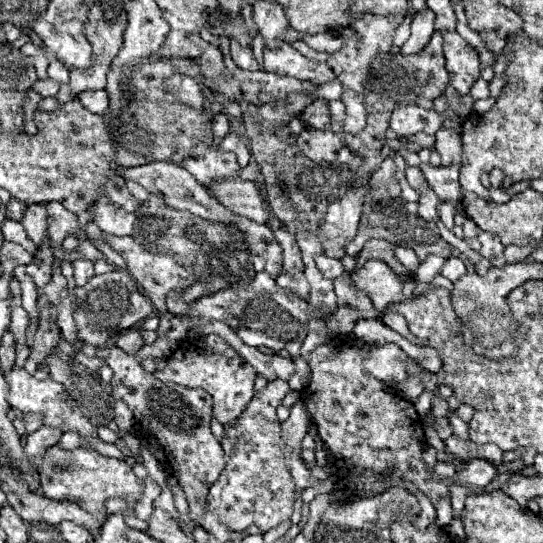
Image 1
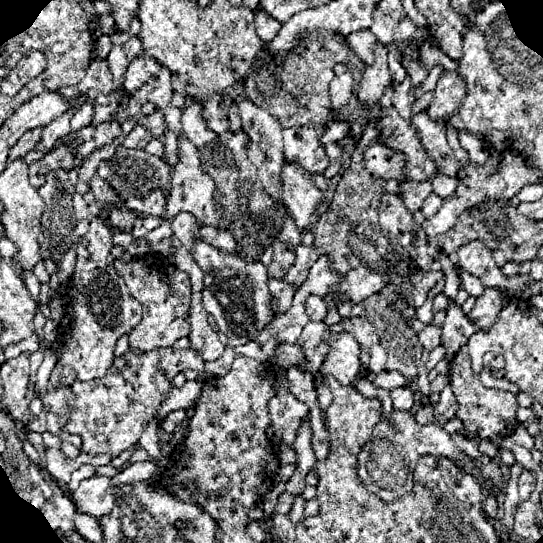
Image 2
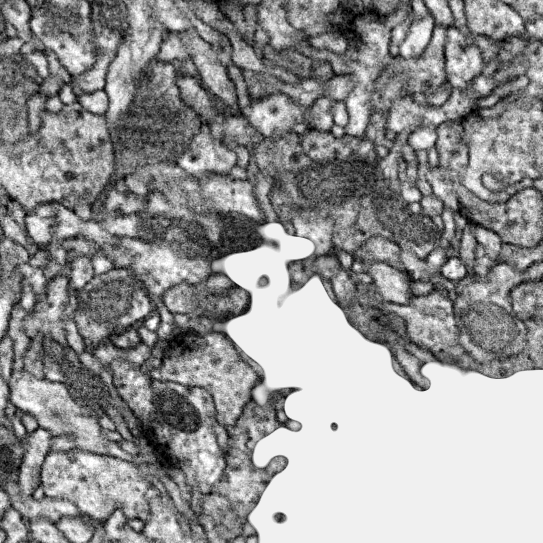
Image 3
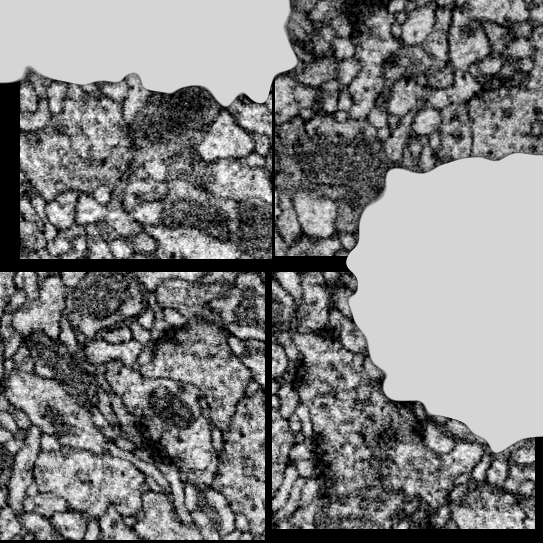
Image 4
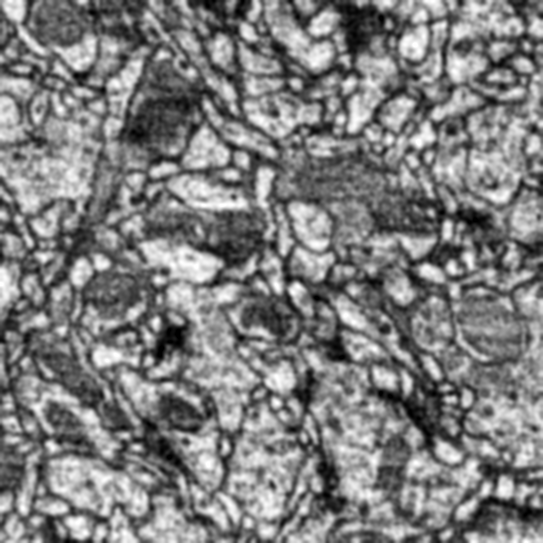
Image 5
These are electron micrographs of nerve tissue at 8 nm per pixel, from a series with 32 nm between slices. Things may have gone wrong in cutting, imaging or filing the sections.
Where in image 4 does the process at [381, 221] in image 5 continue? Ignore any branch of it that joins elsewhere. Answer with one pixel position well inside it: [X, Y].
[333, 170]

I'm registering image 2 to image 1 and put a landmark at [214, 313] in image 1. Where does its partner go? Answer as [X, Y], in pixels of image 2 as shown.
[201, 260]

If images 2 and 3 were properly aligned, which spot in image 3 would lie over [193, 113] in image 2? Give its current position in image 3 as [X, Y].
[104, 214]

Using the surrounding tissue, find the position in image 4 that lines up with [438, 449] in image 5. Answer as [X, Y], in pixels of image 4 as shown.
[429, 434]

